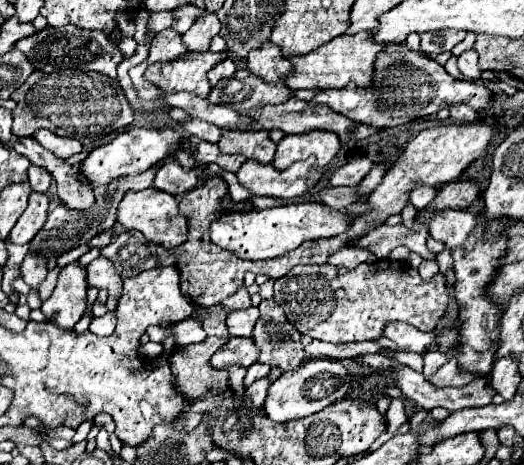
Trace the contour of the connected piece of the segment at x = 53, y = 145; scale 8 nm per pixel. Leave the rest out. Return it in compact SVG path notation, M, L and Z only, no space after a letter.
M37 129L33 135L31 135L43 149L51 151L53 155L59 155L61 159L67 159L71 157L73 153L79 153L81 151L81 143L77 139L71 139L71 137L61 137L61 135L55 135L47 129Z

